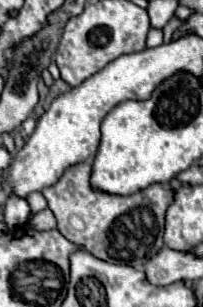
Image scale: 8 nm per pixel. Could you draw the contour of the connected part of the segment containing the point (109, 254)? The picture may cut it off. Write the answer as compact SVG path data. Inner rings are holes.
M91 158L69 166L59 182L41 190L49 208L57 218L59 232L81 244L93 256L113 262L113 264L131 264L133 268L143 270L143 266L165 246L163 226L167 206L175 200L173 186L147 186L139 194L119 198L117 194L103 194L91 186Z

